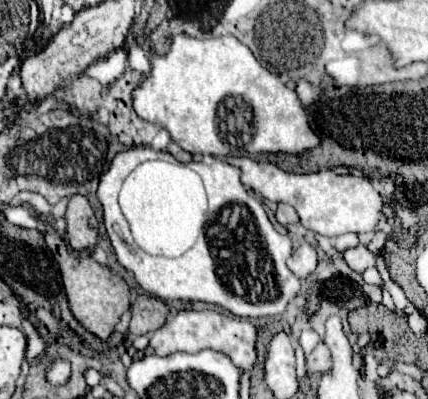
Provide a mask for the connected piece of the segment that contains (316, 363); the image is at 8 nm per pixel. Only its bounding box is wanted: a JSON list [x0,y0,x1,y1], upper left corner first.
[305,344,331,374]

